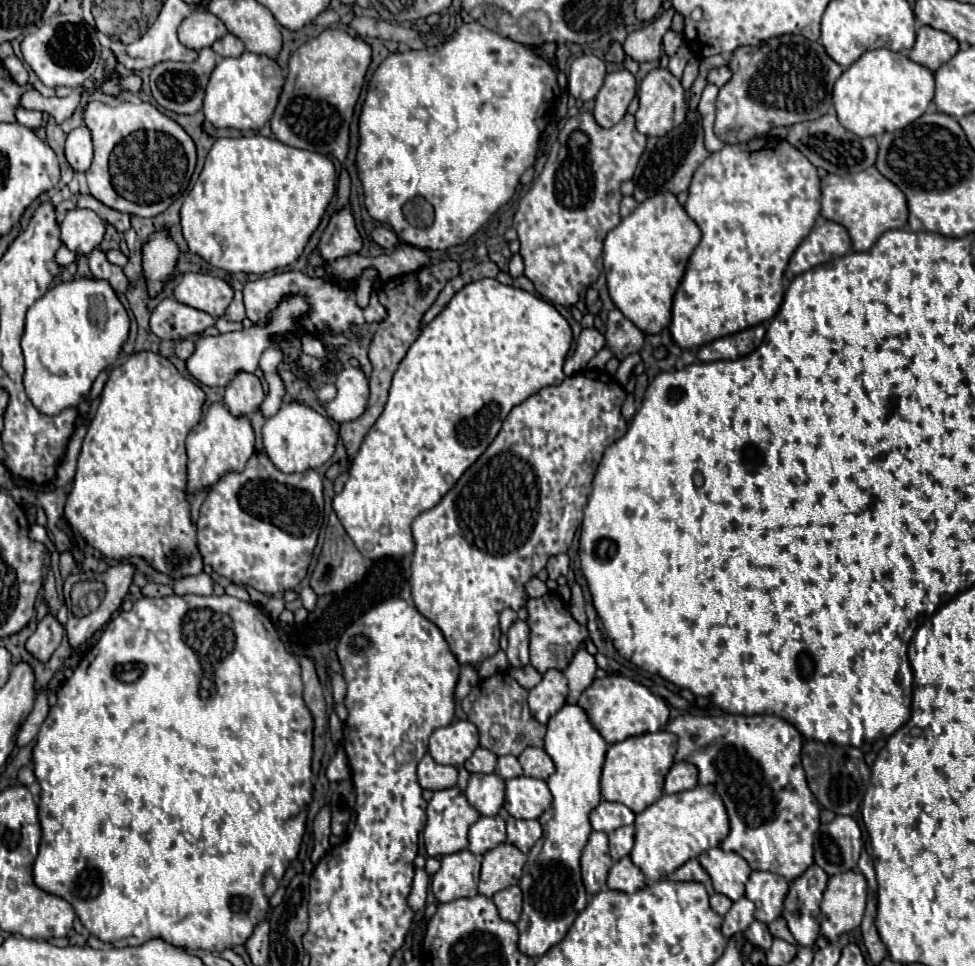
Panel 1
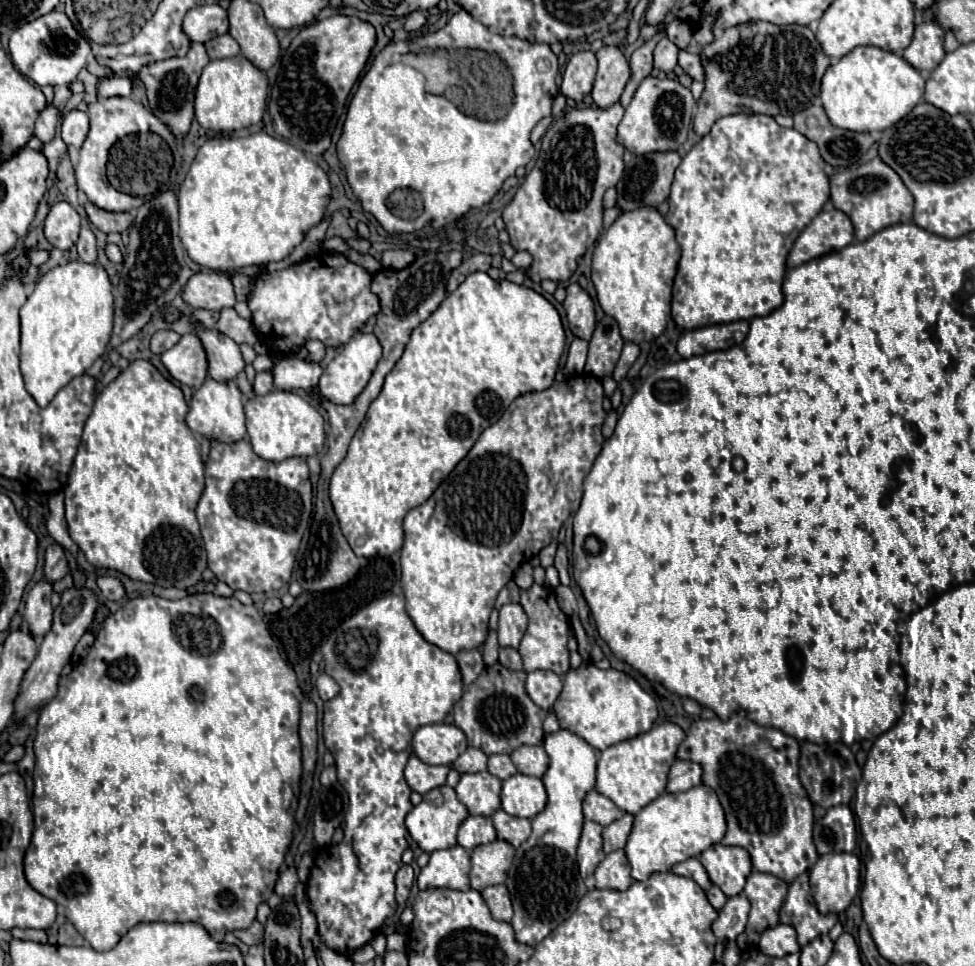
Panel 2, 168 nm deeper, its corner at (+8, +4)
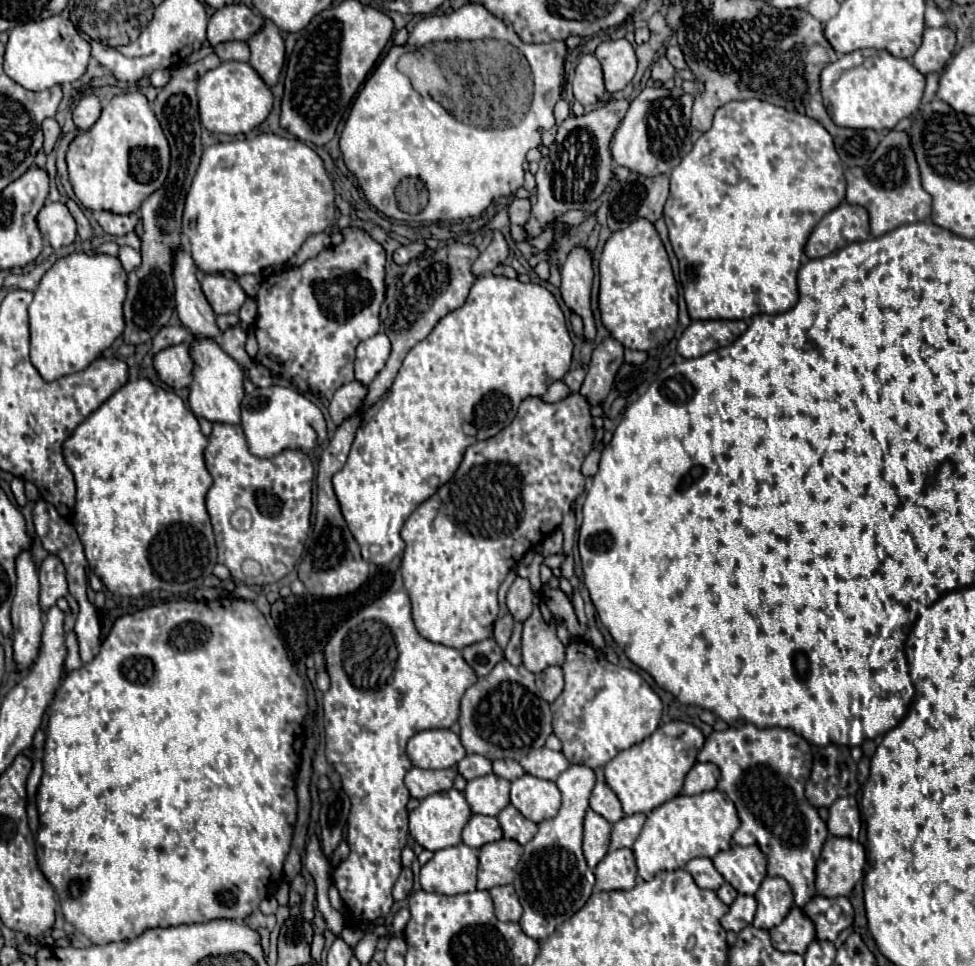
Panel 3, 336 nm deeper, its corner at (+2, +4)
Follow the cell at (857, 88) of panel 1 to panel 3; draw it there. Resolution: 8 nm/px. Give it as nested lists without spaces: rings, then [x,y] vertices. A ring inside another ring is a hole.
[[[857,49],[847,55],[839,55],[835,63],[829,63],[821,71],[821,95],[827,113],[839,127],[851,129],[875,129],[877,133],[883,129],[893,129],[903,117],[909,117],[917,111],[925,89],[925,77],[907,61],[889,55],[879,49]]]

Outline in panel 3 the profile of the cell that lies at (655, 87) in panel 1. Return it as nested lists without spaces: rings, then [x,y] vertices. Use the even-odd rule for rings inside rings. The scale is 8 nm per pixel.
[[[645,87],[629,105],[625,119],[615,131],[611,145],[613,163],[621,165],[639,175],[663,175],[671,173],[691,151],[691,105],[693,95],[685,93],[679,87]]]

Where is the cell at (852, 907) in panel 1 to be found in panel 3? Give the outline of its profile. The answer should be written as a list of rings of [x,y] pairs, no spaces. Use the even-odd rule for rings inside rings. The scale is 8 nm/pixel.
[[[829,835],[815,869],[815,887],[819,895],[849,895],[853,885],[863,878],[866,865],[866,851],[858,841]]]

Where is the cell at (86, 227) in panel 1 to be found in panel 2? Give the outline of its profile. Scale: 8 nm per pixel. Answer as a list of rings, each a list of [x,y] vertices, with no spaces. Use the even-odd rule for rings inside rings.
[[[59,201],[49,209],[45,219],[45,237],[57,249],[71,249],[79,239],[81,215],[67,203]]]

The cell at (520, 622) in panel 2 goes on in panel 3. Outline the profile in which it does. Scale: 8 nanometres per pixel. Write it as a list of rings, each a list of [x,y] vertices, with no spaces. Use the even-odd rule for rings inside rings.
[[[519,577],[513,581],[509,593],[507,593],[507,607],[513,613],[517,621],[525,621],[531,615],[533,609],[533,591],[531,583],[525,577]]]

